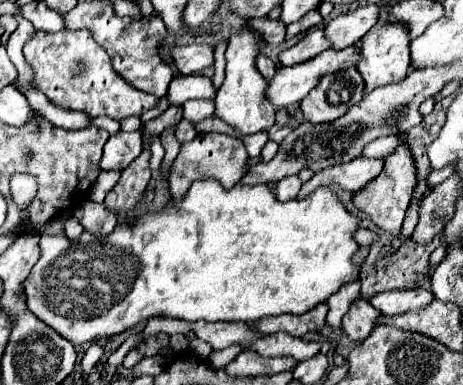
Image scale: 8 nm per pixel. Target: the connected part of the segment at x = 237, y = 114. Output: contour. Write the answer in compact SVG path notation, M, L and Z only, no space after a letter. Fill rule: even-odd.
M247 27L247 31L239 31L237 35L231 37L229 47L227 47L225 81L223 81L221 89L217 91L217 97L213 99L215 117L219 117L227 125L231 125L241 135L253 135L259 131L269 131L275 123L275 109L265 97L267 81L255 69L255 57L259 55L261 45L263 45L261 35L251 27Z

